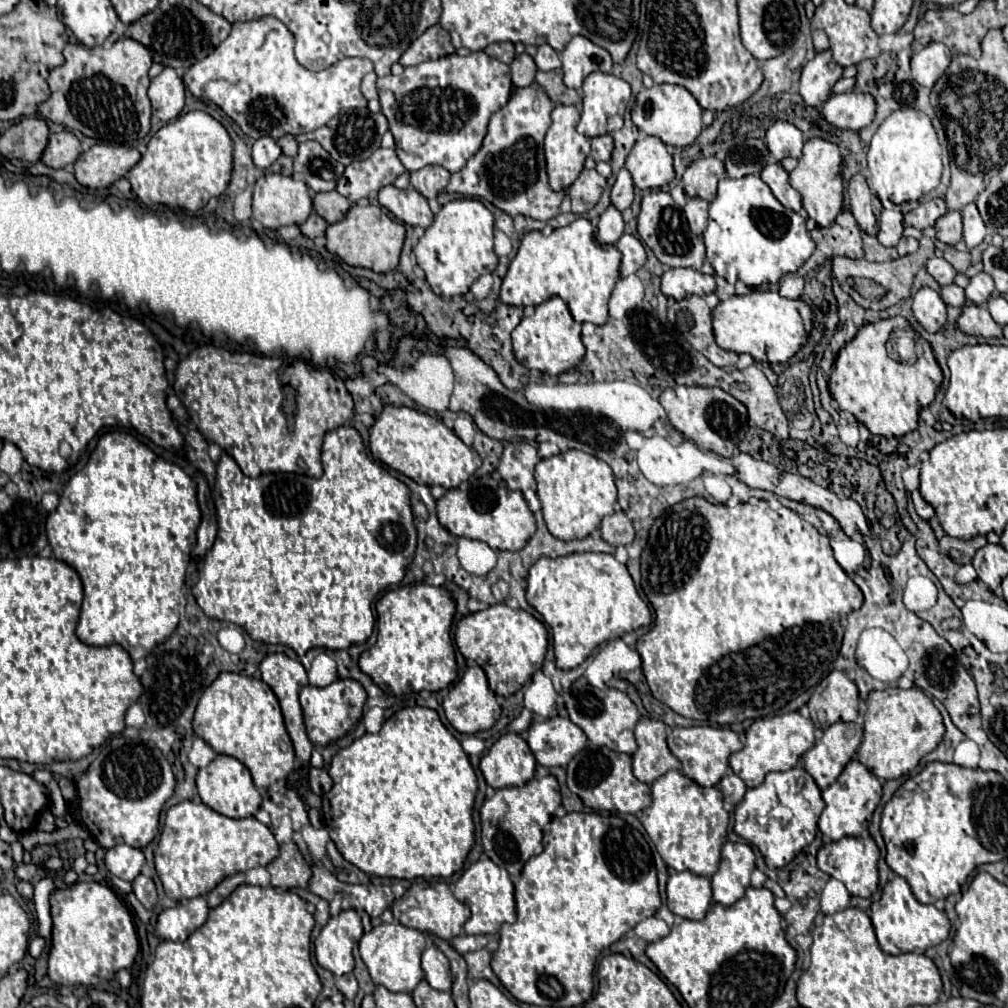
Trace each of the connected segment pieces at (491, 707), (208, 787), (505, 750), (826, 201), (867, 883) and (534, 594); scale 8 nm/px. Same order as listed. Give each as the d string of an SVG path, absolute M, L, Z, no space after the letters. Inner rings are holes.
M479 666L469 668L463 674L463 678L449 690L447 698L443 700L443 708L445 708L445 716L447 716L449 724L463 734L475 734L479 730L489 730L501 716L501 706L497 704L495 692L489 688L487 676L485 676L483 668L479 668Z
M219 754L209 766L201 768L197 774L197 790L199 790L201 800L209 808L213 808L215 812L229 816L229 818L253 816L261 806L261 794L257 792L253 780L251 780L251 772L247 770L245 764L241 764L233 756Z
M503 734L481 758L481 772L489 786L523 786L535 774L535 758L519 734Z
M823 138L807 140L803 146L803 158L799 160L797 168L789 174L789 184L803 196L803 208L807 210L809 218L813 218L819 226L833 224L843 206L843 178L841 178L839 146Z
M863 834L859 838L845 836L841 840L831 842L829 846L823 844L821 850L817 852L819 870L823 870L825 874L841 880L851 896L861 896L861 898L869 898L877 890L877 884L879 884L877 860L879 860L879 848L869 834Z
M573 552L559 558L539 558L527 576L527 602L543 616L553 632L553 648L557 666L561 670L577 668L599 644L623 636L625 632L637 630L651 624L649 606L637 594L627 566L617 562L613 554L601 552Z

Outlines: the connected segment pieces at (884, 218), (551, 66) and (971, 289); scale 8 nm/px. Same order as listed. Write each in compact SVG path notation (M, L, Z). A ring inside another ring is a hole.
M883 210L879 218L879 234L877 240L883 246L897 246L903 236L903 214L897 210Z
M541 44L537 48L537 56L535 56L535 64L539 70L555 70L561 68L561 58L559 54L549 46L549 44Z
M981 272L977 276L971 278L969 286L965 288L967 300L971 300L973 304L985 304L993 294L995 294L995 286L993 286L993 278L989 278L989 274Z

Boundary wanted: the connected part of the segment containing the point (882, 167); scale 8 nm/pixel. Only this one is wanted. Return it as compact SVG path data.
M901 108L893 112L885 122L877 128L869 152L869 186L871 190L885 202L903 204L909 200L919 200L929 194L941 180L941 146L937 142L935 128L927 114L914 108Z

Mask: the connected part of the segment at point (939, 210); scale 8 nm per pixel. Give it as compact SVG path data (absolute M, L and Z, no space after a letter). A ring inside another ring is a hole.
M935 198L935 200L929 200L929 202L917 206L909 214L905 214L905 224L923 230L927 226L933 226L937 222L937 218L941 218L945 212L947 212L945 200L943 198Z

